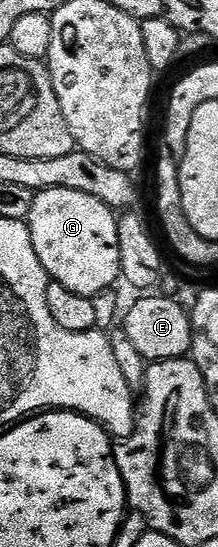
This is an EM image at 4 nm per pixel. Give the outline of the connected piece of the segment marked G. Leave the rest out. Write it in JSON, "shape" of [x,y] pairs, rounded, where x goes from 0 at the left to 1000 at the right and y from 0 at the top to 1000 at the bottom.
{"shape":[[[225,344],[174,349],[151,366],[151,380],[115,404],[142,426],[151,453],[170,461],[170,475],[188,475],[229,514],[298,519],[317,534],[353,534],[353,541],[394,545],[431,545],[440,537],[486,537],[523,525],[509,521],[528,514],[537,517],[550,514],[555,461],[537,439],[546,399],[532,386],[463,366],[445,366],[445,358],[408,358],[335,344]]]}

